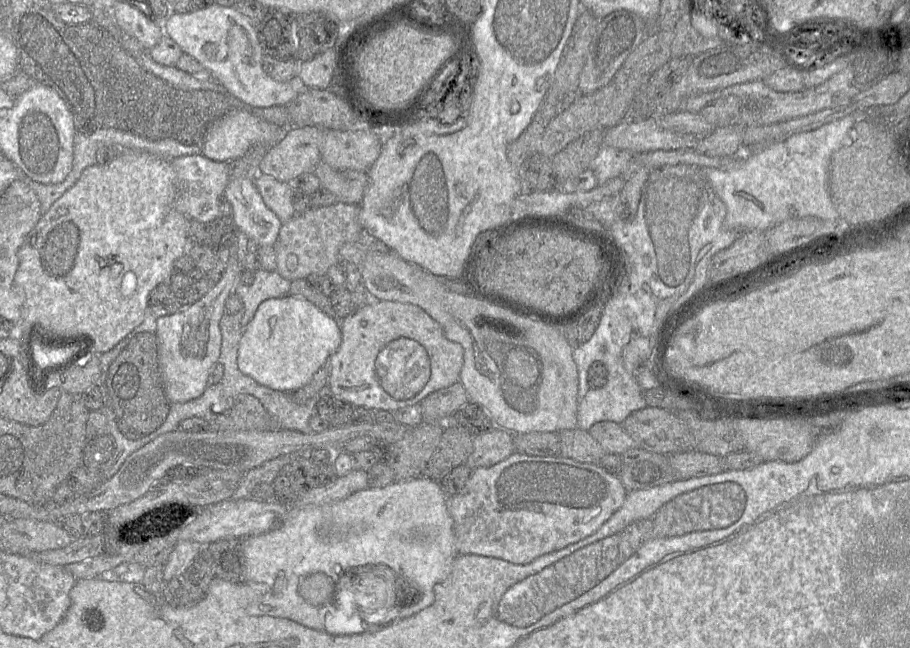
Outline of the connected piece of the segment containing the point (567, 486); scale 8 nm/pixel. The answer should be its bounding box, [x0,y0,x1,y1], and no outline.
[447,451,627,564]

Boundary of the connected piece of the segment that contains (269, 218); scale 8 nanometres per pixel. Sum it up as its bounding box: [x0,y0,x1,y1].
[224,177,282,246]

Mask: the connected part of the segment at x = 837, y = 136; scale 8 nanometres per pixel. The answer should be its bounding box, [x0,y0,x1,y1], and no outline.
[701,113,869,233]

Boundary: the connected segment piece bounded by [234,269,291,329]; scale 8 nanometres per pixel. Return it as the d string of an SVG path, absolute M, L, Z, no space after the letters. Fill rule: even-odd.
M259 269L254 273L254 281L251 285L238 282L234 292L243 303L242 327L245 329L251 322L263 301L289 295L290 284L291 282L283 278L277 271L266 271L263 269Z

